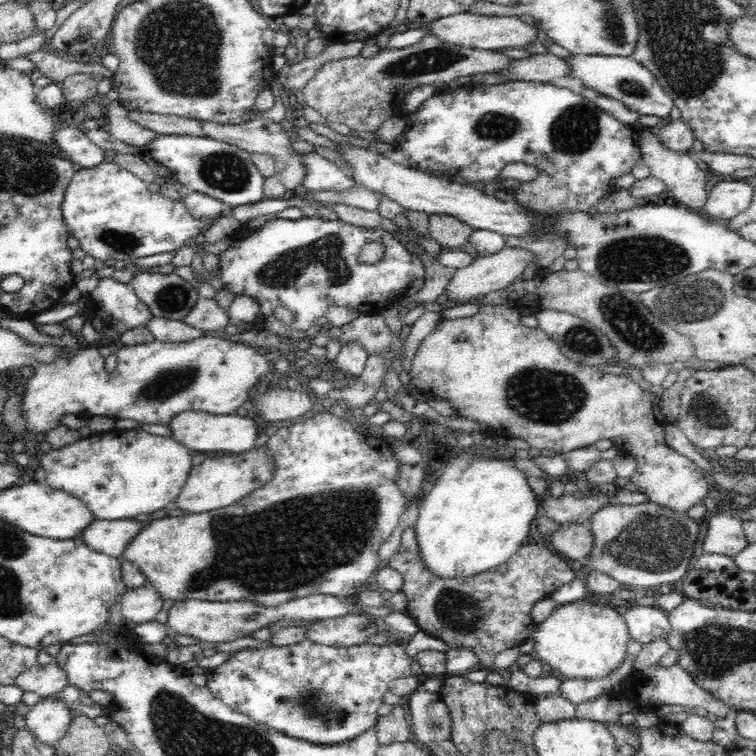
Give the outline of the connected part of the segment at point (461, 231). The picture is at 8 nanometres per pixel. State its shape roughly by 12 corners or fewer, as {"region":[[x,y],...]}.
{"region":[[449,214],[429,215],[429,236],[446,249],[469,242],[472,228]]}

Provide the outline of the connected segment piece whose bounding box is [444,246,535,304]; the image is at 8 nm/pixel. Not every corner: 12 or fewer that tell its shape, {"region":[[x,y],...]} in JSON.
{"region":[[520,247],[456,269],[445,294],[454,304],[505,289],[534,255]]}

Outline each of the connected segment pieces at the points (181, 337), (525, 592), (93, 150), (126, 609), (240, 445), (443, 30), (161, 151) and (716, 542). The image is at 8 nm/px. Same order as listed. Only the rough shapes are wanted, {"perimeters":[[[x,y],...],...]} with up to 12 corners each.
{"perimeters":[[[153,316],[144,324],[156,341],[188,342],[203,330]],[[414,527],[388,567],[404,612],[481,668],[576,577],[536,543],[469,577],[425,568]],[[82,127],[54,134],[61,153],[81,167],[104,161],[105,151]],[[154,586],[128,589],[119,600],[124,620],[153,621],[164,598]],[[182,412],[171,438],[193,453],[256,447],[249,416]],[[464,12],[434,20],[429,32],[484,51],[526,49],[538,27],[516,16]],[[160,133],[145,152],[189,190],[231,208],[265,198],[252,154]],[[740,517],[706,518],[703,553],[734,558],[749,542]]]}

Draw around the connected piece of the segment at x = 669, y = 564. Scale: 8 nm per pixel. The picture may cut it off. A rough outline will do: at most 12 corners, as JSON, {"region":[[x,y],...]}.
{"region":[[652,502],[590,522],[582,565],[623,587],[670,589],[700,522]]}

